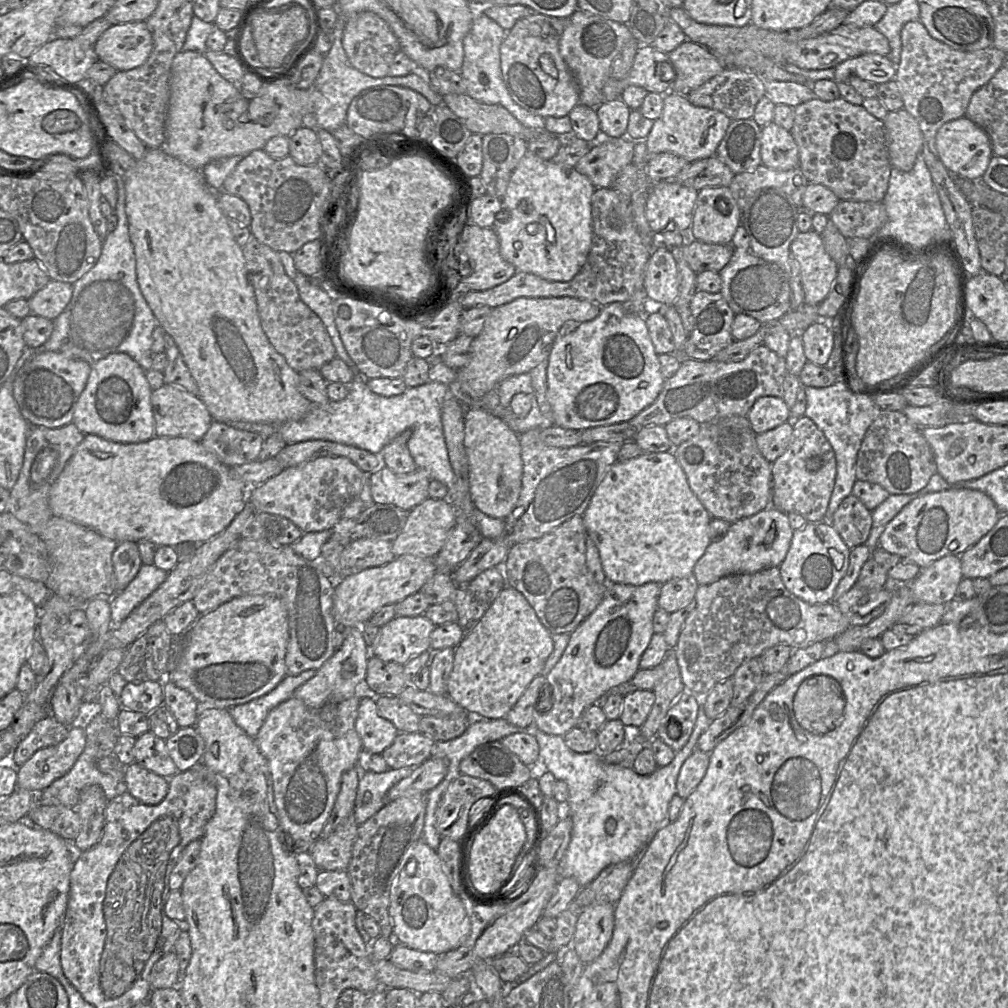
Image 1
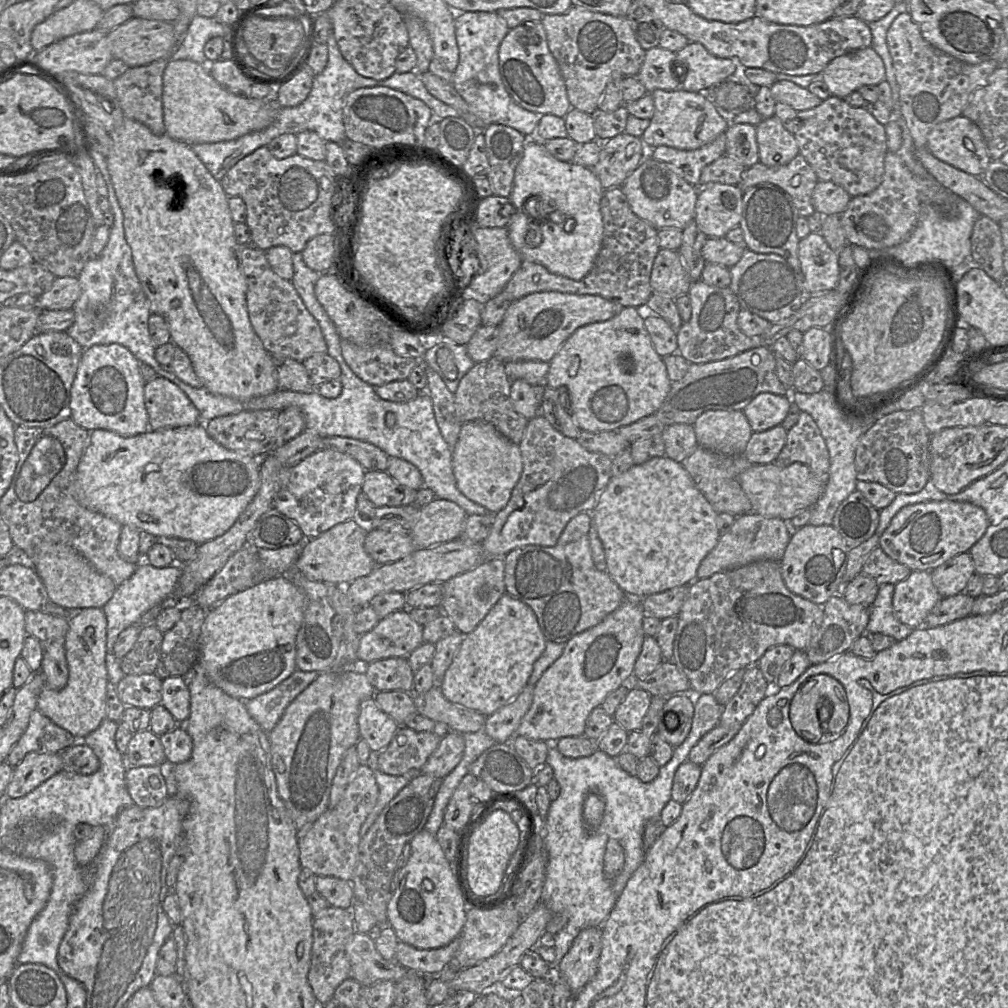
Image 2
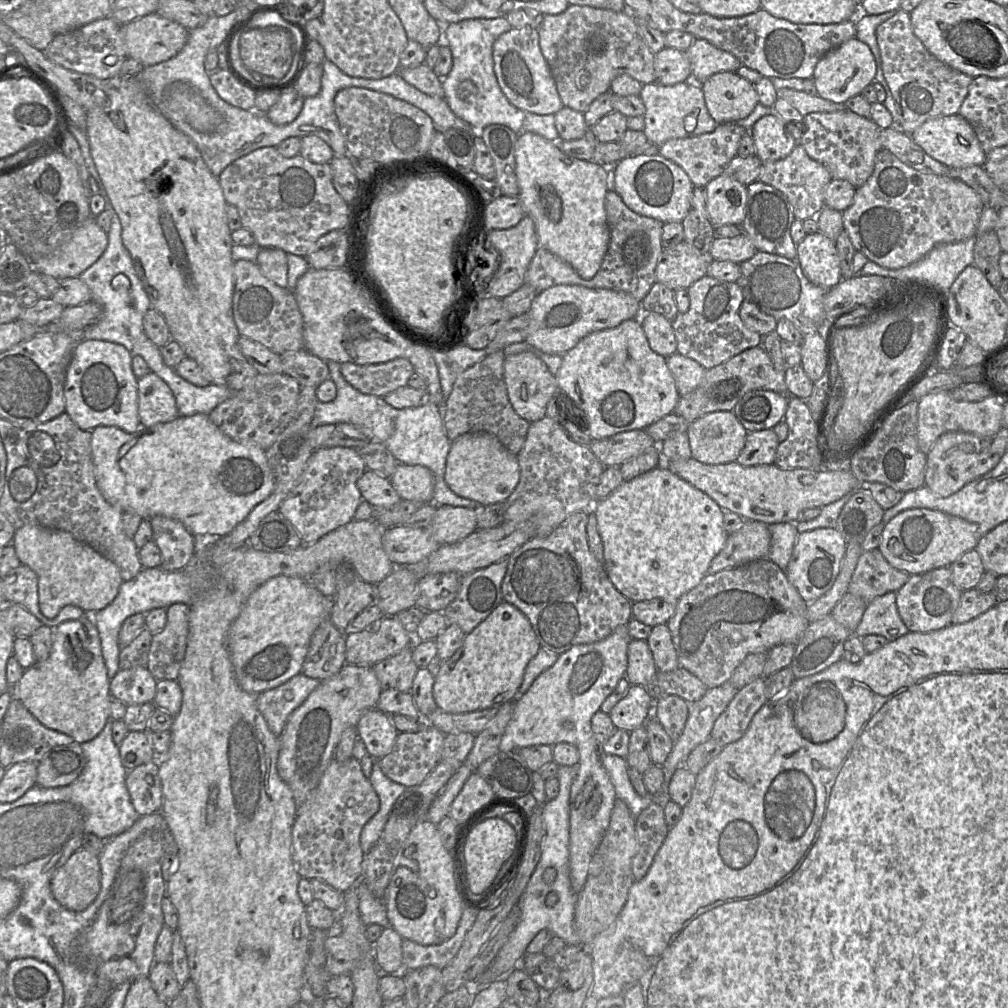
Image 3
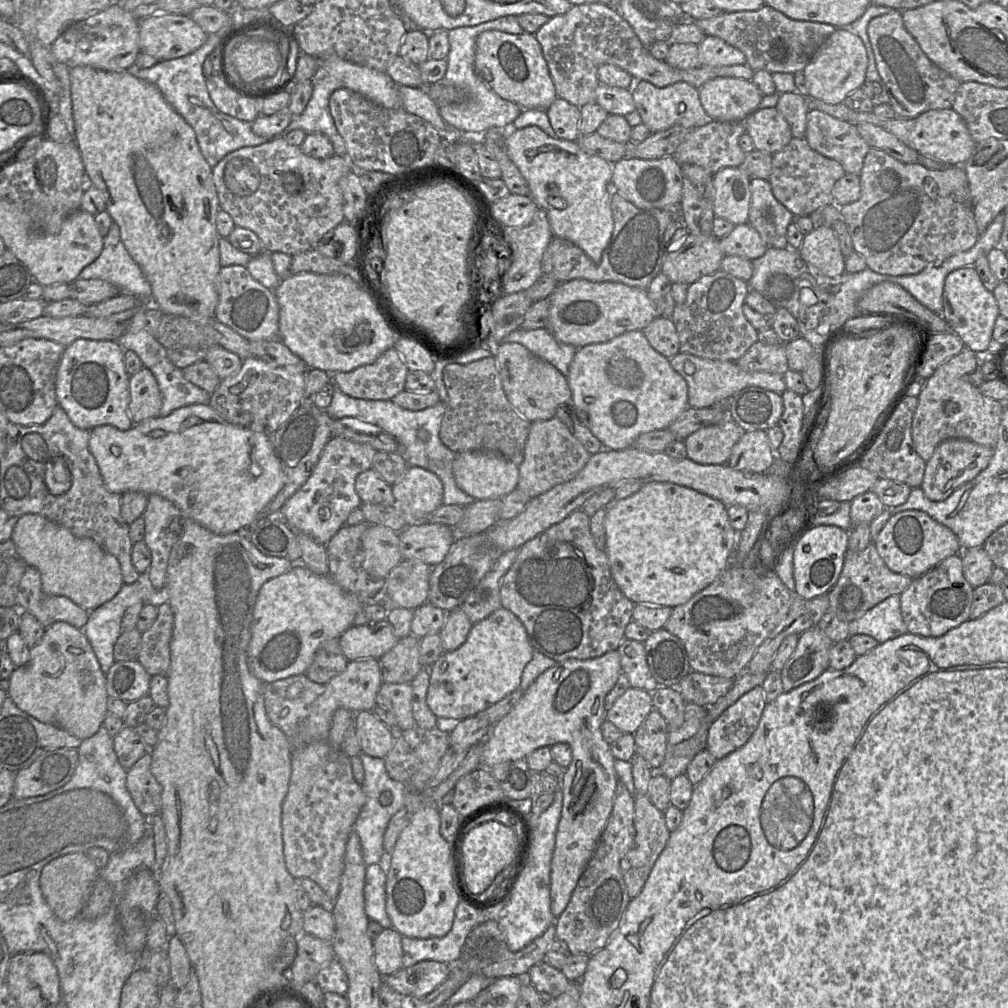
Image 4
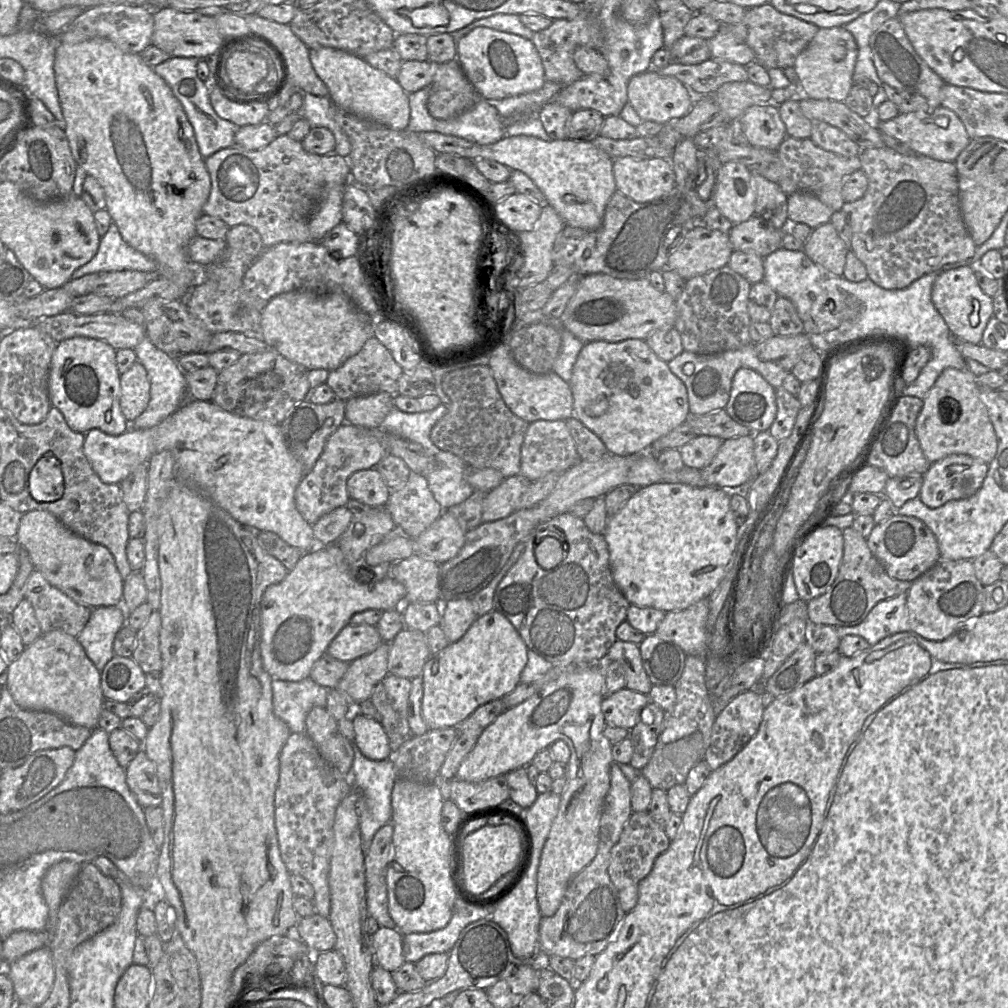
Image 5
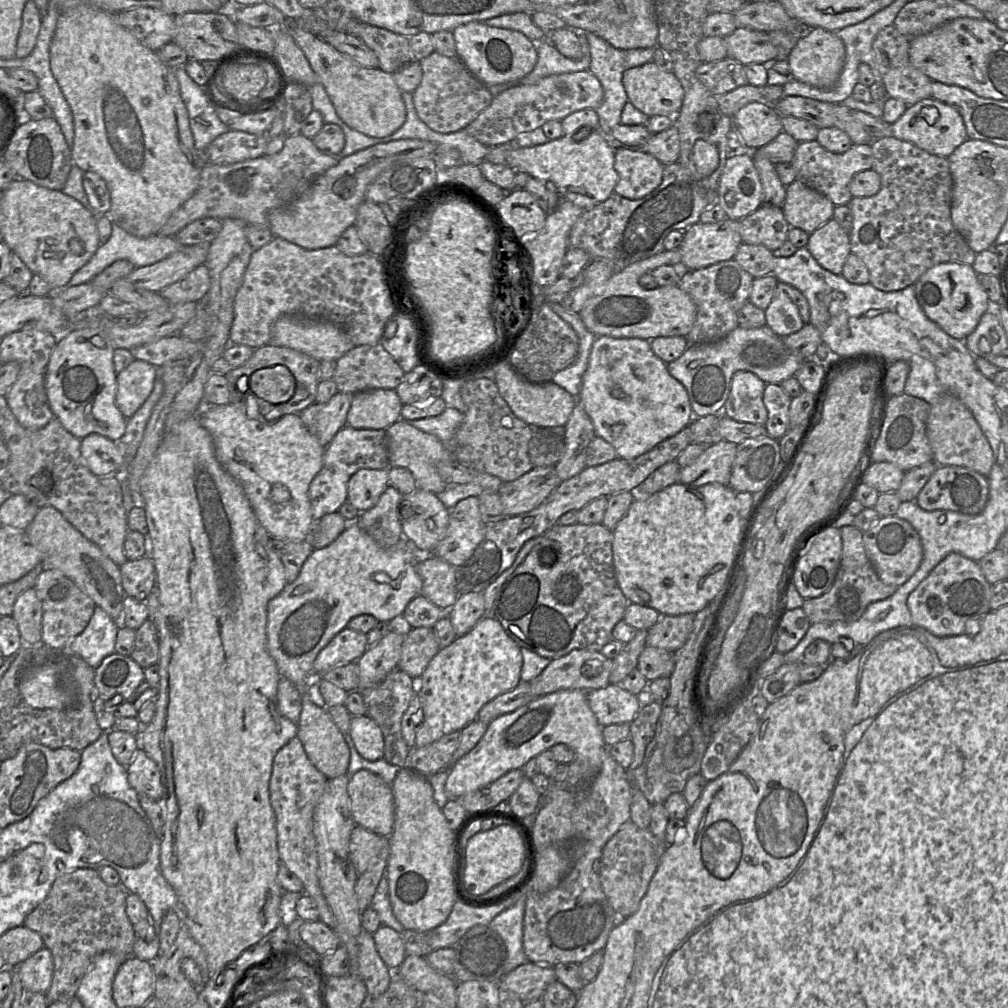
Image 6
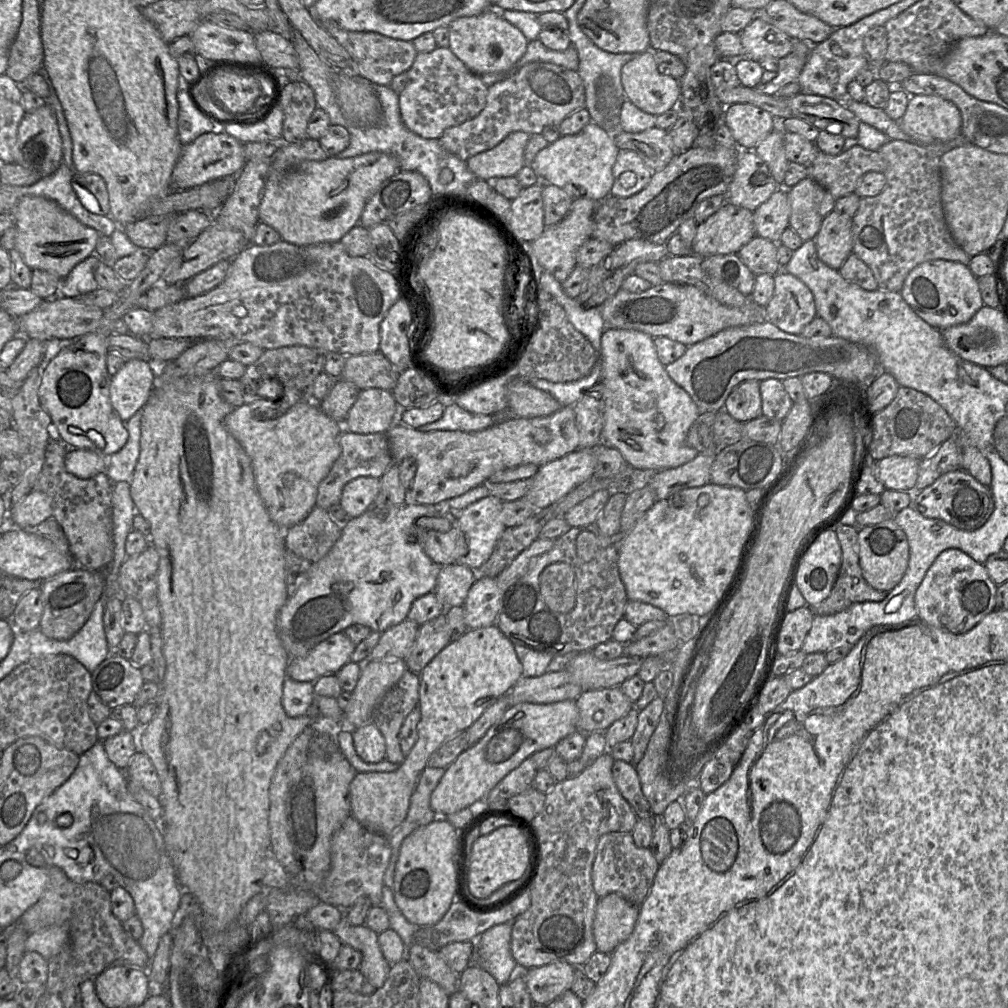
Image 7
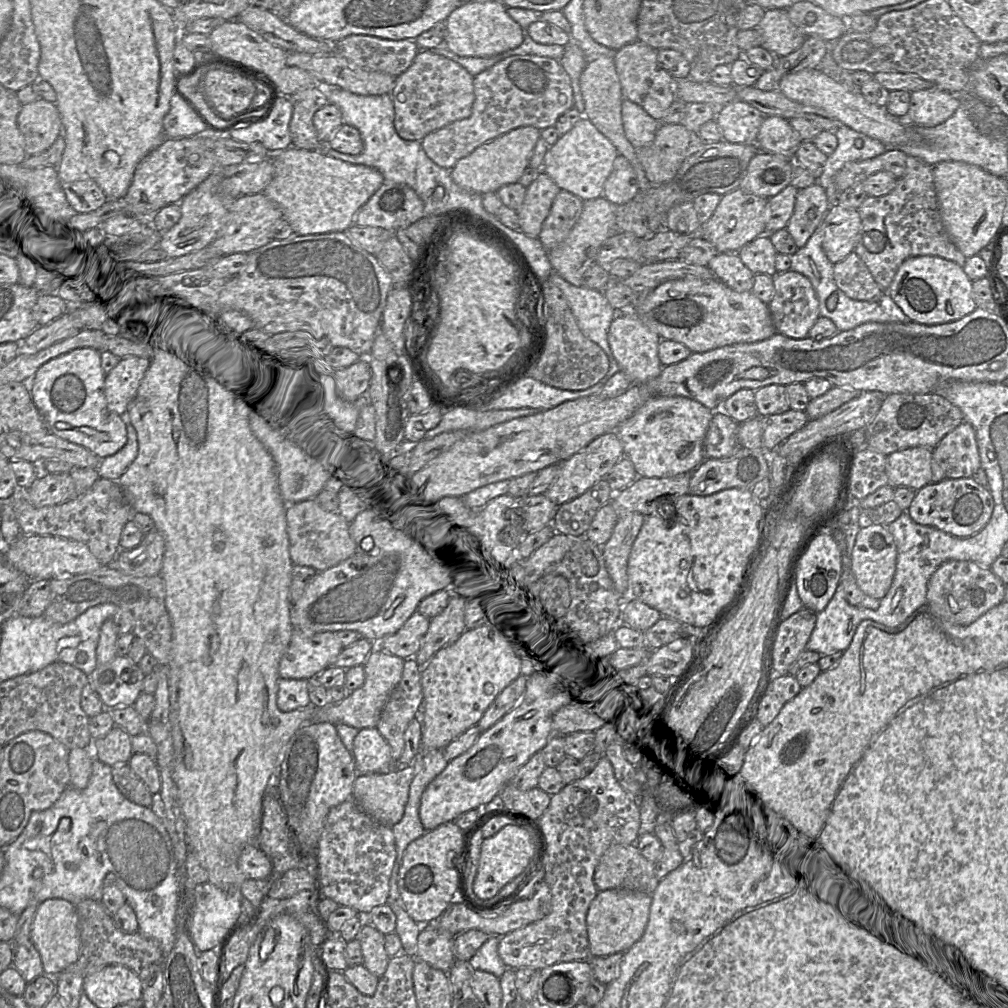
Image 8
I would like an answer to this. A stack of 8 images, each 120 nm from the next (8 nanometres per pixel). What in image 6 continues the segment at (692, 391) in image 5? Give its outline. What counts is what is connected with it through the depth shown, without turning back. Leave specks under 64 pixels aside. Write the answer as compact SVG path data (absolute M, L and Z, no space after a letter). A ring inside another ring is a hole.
M767 325L760 328L742 328L738 326L726 337L715 343L689 344L684 353L676 360L667 364L667 370L686 388L691 403L693 416L720 415L731 390L731 382L735 372L743 370L757 375L766 384L780 384L782 381L794 377L803 363L802 358L790 350L783 339ZM691 362L696 362L695 368L689 368Z

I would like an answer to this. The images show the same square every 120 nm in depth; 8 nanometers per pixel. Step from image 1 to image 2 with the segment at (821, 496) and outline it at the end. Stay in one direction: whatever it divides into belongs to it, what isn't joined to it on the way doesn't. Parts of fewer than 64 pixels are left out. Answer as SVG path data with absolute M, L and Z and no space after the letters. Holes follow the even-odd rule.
M803 411L796 424L787 431L786 443L775 460L781 467L794 462L807 465L822 483L827 484L829 452L816 422L810 414Z

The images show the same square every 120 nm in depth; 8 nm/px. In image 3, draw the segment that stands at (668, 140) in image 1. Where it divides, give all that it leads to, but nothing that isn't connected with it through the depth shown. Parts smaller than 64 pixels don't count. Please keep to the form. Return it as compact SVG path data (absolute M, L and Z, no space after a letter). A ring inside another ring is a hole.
M693 80L668 86L658 83L643 84L639 97L645 105L643 132L655 146L673 138L709 133L718 125L707 110L701 86Z

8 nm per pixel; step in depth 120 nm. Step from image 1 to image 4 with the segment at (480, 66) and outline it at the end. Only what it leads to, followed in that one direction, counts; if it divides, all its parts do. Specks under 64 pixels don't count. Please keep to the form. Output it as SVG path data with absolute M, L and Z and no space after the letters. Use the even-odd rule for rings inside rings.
M513 15L503 16L476 26L458 27L448 31L450 50L444 80L456 88L459 92L459 98L454 103L438 105L438 109L443 120L453 129L461 132L462 136L481 136L492 127L511 129L512 123L523 110L517 104L504 100L493 92L476 74L475 68L475 50L478 36L488 30L522 34L525 31L519 25L516 17Z

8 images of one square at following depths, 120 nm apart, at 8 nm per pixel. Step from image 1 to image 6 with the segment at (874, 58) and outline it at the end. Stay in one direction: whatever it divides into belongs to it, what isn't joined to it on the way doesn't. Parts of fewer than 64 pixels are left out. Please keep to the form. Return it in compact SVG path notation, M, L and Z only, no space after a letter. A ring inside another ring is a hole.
M811 28L798 40L786 60L793 78L819 89L830 90L835 87L839 79L845 57L845 45L835 32L823 28Z

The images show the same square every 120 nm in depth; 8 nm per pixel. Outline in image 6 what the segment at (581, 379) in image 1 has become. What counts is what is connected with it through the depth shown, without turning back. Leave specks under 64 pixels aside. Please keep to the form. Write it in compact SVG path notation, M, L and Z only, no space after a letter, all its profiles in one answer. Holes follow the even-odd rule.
M596 336L577 401L591 419L596 436L613 446L618 457L634 459L689 426L694 416L686 388L672 377L653 351L650 341L638 338Z

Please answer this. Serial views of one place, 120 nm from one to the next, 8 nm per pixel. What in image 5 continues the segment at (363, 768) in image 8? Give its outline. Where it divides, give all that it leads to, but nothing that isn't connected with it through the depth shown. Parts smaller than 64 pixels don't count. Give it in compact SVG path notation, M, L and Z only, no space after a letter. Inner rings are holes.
M354 709L351 713L351 721L355 732L353 743L366 758L382 761L390 757L392 750L389 738L378 720L369 718Z

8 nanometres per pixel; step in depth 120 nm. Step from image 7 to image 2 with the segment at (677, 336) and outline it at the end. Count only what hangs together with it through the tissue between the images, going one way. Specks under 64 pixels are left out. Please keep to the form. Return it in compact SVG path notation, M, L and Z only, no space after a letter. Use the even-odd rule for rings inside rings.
M557 291L529 294L511 302L499 324L494 356L504 363L524 360L550 363L560 347L578 328L610 320L622 307L599 295L576 295Z

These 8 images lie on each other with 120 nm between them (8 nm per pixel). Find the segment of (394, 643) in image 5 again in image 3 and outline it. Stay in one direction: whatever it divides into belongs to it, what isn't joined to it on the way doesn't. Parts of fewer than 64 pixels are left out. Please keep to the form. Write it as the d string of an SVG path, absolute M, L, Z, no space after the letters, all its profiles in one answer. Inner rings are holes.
M405 648L400 653L373 665L382 690L411 692L414 677L419 669L413 660L412 649Z

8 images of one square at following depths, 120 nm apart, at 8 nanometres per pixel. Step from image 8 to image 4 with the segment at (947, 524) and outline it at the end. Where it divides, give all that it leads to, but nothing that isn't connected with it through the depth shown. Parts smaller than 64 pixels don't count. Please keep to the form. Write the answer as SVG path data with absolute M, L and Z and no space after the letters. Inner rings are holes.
M948 439L936 448L933 456L926 463L926 470L920 488L932 501L944 501L956 489L973 480L990 464L995 448L979 445L967 439Z

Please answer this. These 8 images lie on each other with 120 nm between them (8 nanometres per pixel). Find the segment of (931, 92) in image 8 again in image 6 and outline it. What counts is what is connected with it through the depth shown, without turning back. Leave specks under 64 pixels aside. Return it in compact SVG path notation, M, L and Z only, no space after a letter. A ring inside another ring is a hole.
M931 97L908 106L903 115L890 126L892 136L910 142L930 154L946 158L968 139L960 113L953 106Z

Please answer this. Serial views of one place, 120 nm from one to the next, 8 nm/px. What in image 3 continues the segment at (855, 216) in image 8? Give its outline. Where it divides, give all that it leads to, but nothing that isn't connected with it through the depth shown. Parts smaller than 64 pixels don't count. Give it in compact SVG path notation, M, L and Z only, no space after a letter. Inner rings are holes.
M821 232L806 235L796 246L797 261L804 275L813 284L826 290L836 286L842 280L840 261L836 243Z

